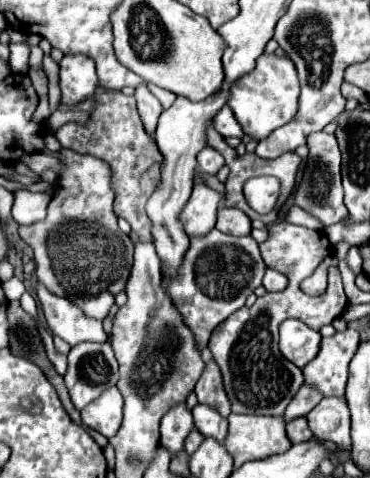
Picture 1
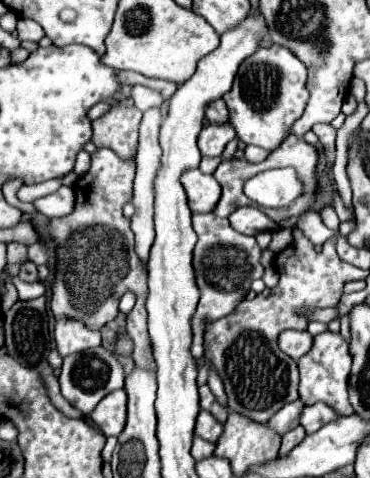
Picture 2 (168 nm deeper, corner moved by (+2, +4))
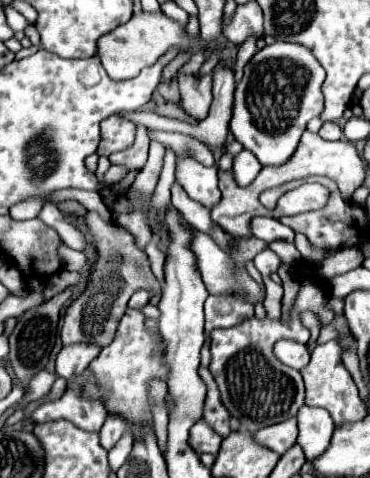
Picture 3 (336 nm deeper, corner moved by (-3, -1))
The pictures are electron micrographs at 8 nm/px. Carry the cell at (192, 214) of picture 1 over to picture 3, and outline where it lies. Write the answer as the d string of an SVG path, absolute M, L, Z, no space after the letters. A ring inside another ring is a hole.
M178 158L176 182L182 184L182 188L192 200L200 202L206 208L212 208L222 198L218 190L216 170L218 170L216 166L206 168L194 158Z

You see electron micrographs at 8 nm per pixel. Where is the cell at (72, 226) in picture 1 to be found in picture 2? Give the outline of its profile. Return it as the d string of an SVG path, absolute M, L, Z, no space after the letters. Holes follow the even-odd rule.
M99 149L91 155L91 169L75 183L75 211L61 219L51 219L49 233L57 241L57 275L51 285L51 311L55 319L77 319L85 323L89 329L101 329L109 321L113 321L119 313L119 299L123 293L133 291L137 295L137 309L131 311L131 339L135 343L133 359L139 369L155 369L155 361L151 359L151 341L147 333L147 267L141 263L139 255L135 253L135 237L129 227L129 219L123 215L121 207L131 201L133 193L133 179L135 179L135 159L121 159L111 149Z

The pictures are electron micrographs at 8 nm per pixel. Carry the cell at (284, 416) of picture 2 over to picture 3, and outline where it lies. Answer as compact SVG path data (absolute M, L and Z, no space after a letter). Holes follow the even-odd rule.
M288 418L288 420L280 422L280 424L272 424L272 426L266 426L266 428L258 430L254 434L254 438L262 446L268 446L270 450L274 450L278 454L284 454L290 446L296 444L298 424L294 422L294 418Z

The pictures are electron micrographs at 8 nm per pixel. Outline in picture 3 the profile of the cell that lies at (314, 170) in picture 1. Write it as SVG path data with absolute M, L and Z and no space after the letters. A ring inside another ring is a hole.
M326 122L320 132L318 132L324 140L340 140L342 138L342 128L336 122Z

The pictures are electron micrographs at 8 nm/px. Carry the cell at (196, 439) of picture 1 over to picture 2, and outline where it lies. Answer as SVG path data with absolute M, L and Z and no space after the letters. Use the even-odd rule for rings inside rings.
M195 437L195 441L193 441L193 449L191 449L191 455L195 457L195 461L201 461L201 459L211 457L211 455L213 455L213 449L215 449L213 443Z

